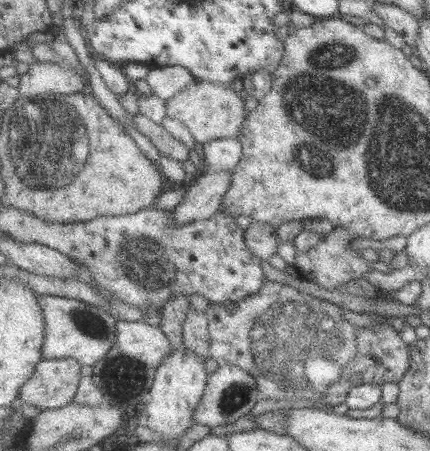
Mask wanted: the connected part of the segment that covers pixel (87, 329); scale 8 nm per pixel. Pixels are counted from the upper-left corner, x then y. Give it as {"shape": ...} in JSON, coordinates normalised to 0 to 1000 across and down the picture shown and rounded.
{"shape":[[[95,654],[91,670],[107,705],[102,796],[167,792],[195,812],[219,814],[272,763],[272,712],[242,683],[151,656]]]}

